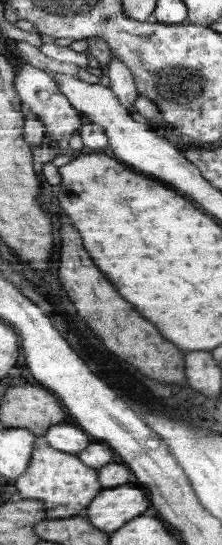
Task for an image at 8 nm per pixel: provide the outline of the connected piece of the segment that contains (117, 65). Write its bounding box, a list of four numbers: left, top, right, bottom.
[103,54,139,108]

